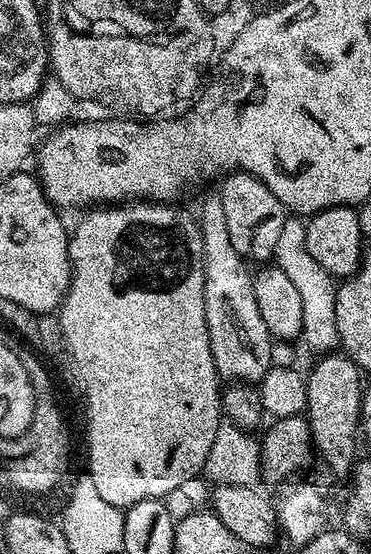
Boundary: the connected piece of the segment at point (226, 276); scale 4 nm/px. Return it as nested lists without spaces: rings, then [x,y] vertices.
[[[213,189],[204,197],[197,219],[203,233],[205,320],[218,376],[228,382],[259,383],[272,367],[274,340],[256,304],[252,270],[249,271],[250,266],[228,234],[223,199],[218,190]]]

